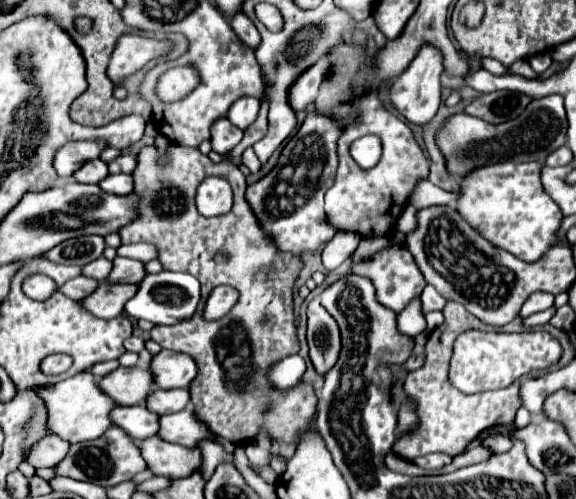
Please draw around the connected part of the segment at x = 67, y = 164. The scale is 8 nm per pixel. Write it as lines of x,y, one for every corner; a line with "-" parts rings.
73,141
61,147
55,155
55,169
59,177
69,179
83,163
87,163
93,157
99,157
99,153
105,149
105,143
97,141

